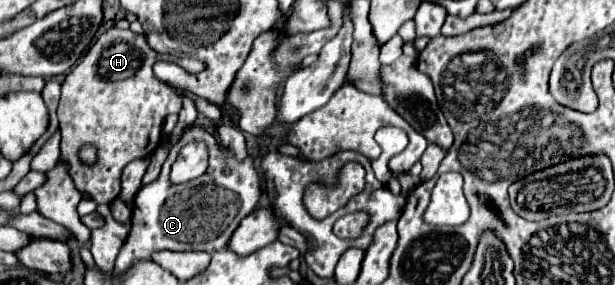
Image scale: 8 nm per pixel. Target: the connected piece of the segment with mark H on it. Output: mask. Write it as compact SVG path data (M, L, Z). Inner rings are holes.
M111 27L99 35L61 85L61 101L57 107L61 157L71 165L69 175L73 177L75 187L99 205L109 205L119 195L123 167L133 159L151 155L161 143L163 119L171 113L178 114L181 109L181 95L171 85L155 79L151 71L157 59L175 61L189 73L205 69L201 61L191 57L159 55L149 47L143 35ZM85 145L95 145L97 149L97 161L93 165L83 165L79 157L81 147Z

